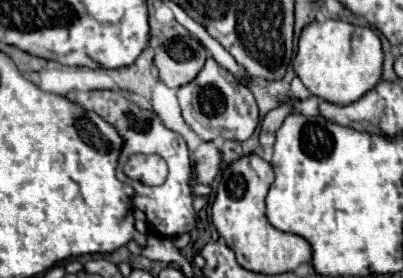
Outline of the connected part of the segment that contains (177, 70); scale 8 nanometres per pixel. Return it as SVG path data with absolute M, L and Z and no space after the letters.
M187 36L185 40L171 40L155 52L153 64L165 86L181 88L201 72L205 64L205 48L193 36Z

